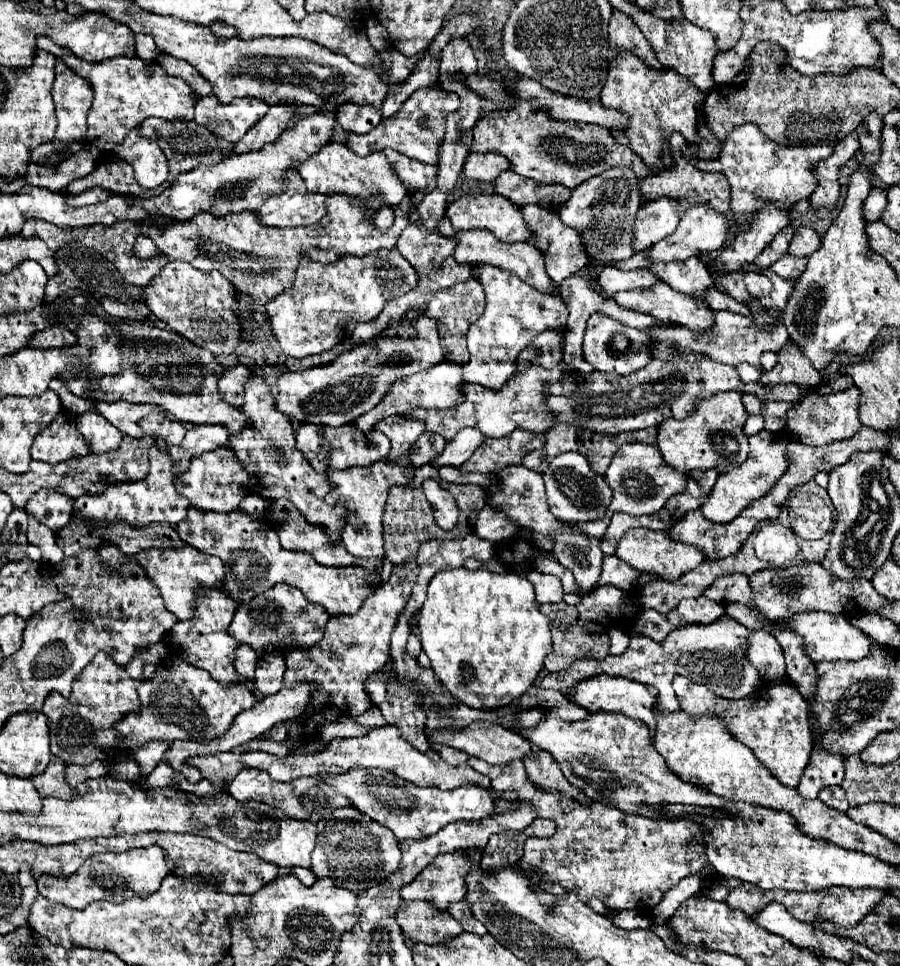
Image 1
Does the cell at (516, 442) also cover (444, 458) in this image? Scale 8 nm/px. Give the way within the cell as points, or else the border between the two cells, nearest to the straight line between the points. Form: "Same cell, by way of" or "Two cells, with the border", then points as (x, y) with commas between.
Two cells, with the border (460, 467), (471, 458), (471, 455), (479, 448), (479, 445), (483, 444), (484, 436)

